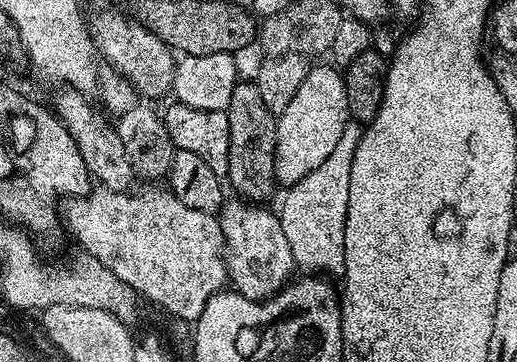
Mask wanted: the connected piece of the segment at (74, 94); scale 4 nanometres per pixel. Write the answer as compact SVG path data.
M72 88L59 90L57 99L51 102L52 109L69 129L71 140L75 140L75 145L79 147L79 156L83 156L83 164L89 170L90 179L97 181L98 178L102 187L115 192L128 191L132 187L129 185L135 181L135 175L133 166L129 163L127 148L123 148L123 140L119 140L116 125L112 121L108 122L109 118L100 109L97 111L81 91Z

